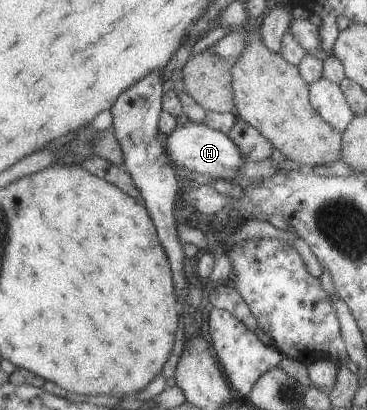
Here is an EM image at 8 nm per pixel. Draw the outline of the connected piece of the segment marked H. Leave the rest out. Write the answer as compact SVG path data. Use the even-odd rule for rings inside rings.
M190 120L179 127L175 127L166 136L163 147L169 161L174 166L179 166L192 173L203 174L206 177L218 177L219 175L228 181L236 176L240 177L240 175L236 175L236 170L245 161L234 142L231 142L225 133L210 129L204 123L191 122Z

